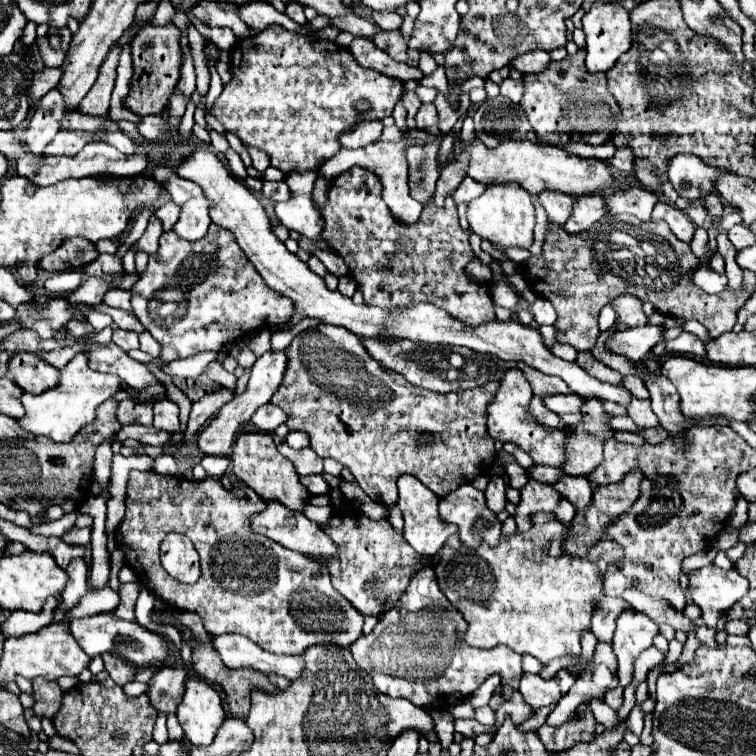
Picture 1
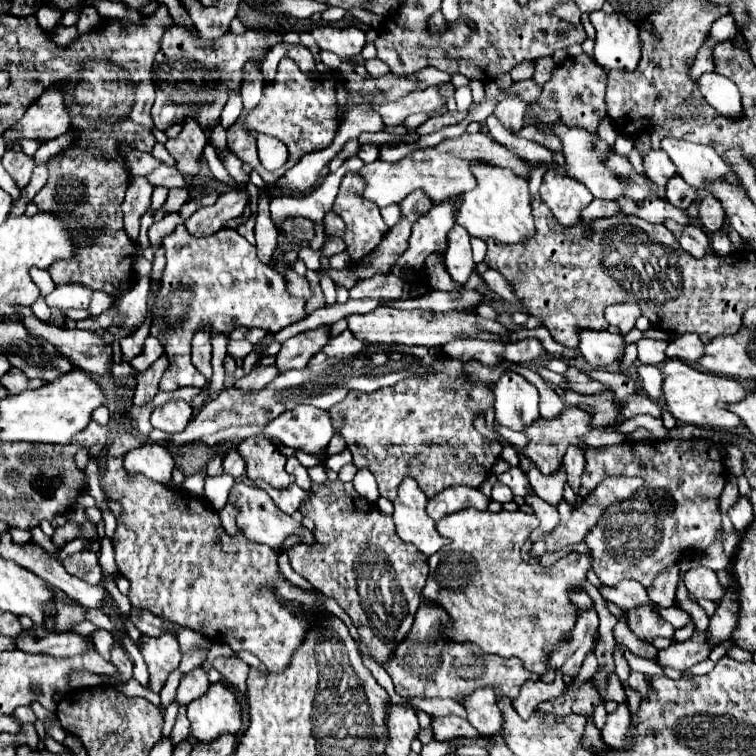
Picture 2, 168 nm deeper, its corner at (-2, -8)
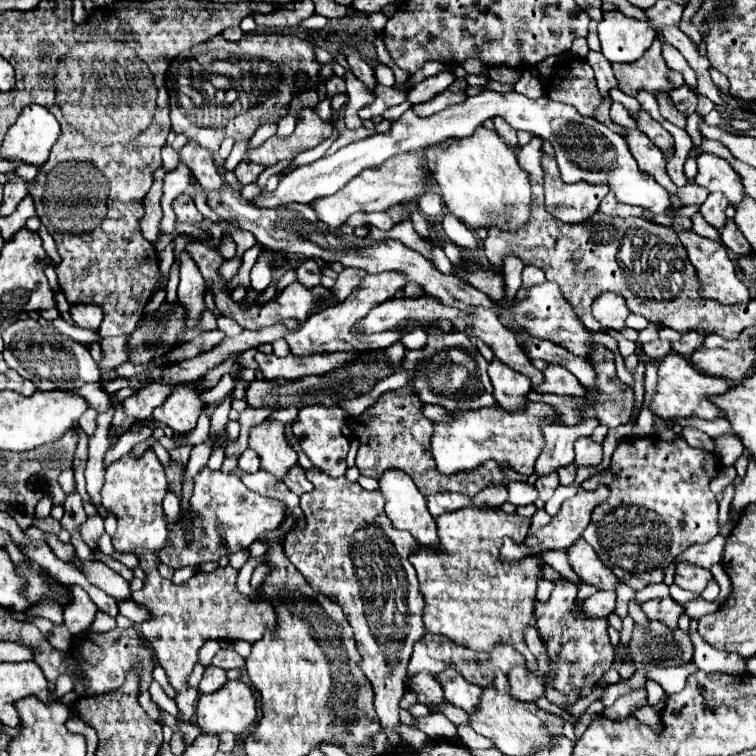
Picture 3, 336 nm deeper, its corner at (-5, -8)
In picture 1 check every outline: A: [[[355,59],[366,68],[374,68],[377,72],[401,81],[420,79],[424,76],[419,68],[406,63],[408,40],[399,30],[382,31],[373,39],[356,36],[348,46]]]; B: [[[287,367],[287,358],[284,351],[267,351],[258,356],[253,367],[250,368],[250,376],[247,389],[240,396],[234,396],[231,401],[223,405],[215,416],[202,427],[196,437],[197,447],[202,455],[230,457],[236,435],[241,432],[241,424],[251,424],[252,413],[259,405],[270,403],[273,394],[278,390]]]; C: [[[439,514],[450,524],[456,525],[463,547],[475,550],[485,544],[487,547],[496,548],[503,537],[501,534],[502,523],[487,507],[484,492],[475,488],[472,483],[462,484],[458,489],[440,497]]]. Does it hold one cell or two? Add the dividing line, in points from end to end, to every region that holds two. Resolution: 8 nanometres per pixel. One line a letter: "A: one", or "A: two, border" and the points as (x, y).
A: two, border (372, 39), (380, 49), (383, 49), (394, 59), (405, 63)
B: one
C: one

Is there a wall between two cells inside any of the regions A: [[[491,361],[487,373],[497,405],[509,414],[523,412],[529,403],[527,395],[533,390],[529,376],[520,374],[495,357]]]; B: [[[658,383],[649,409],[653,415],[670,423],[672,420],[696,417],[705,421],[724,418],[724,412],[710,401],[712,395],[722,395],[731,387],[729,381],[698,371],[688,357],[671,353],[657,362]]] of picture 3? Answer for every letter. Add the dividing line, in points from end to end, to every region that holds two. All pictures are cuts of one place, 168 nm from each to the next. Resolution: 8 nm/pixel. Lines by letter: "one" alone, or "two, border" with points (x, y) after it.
A: one
B: one

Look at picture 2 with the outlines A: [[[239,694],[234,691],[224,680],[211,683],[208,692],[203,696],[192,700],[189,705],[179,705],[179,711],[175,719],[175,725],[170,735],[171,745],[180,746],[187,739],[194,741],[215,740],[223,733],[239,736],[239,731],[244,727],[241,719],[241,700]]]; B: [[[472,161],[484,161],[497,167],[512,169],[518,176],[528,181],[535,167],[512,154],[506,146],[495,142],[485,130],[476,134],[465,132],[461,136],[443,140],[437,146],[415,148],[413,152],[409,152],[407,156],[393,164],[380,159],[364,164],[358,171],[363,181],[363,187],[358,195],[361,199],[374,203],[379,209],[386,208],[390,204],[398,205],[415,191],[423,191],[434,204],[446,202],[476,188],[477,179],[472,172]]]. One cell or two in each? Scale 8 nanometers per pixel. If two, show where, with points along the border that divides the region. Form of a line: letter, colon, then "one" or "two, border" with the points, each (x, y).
A: two, border (187, 705), (185, 712), (189, 722), (191, 738)
B: one

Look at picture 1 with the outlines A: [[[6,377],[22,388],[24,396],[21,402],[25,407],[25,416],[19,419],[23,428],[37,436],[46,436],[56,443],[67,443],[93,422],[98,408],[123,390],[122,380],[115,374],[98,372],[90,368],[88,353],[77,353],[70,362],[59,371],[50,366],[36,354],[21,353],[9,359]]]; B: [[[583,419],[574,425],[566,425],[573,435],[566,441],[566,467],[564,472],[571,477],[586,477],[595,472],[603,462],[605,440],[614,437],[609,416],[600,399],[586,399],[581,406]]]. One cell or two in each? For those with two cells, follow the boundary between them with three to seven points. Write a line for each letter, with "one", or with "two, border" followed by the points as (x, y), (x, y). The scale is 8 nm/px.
A: two, border (60, 371), (55, 387), (41, 394), (24, 393)
B: one

